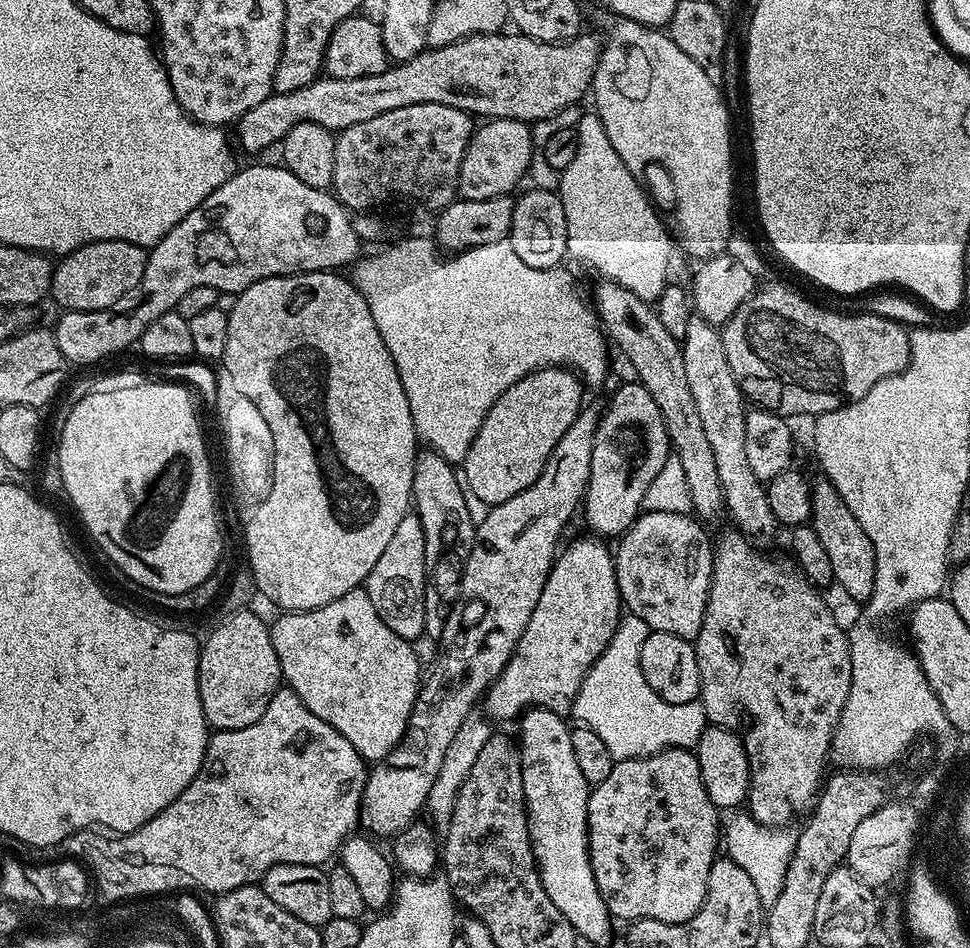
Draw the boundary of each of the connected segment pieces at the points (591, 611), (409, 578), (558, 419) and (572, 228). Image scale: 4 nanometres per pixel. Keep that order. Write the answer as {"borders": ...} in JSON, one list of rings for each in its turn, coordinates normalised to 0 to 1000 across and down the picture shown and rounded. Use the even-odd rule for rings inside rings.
{"borders":[[[[594,570],[584,578],[569,593],[563,618],[559,618],[559,631],[555,631],[555,639],[551,639],[551,648],[546,648],[546,660],[542,660],[531,688],[524,695],[524,701],[508,716],[498,735],[497,743],[503,746],[502,754],[508,761],[531,761],[546,747],[565,747],[578,753],[589,752],[605,709],[632,678],[631,670],[634,669],[635,661],[636,667],[640,661],[641,636],[634,608],[633,586],[629,578],[627,580],[619,570]]],[[[422,542],[410,551],[398,580],[394,580],[394,589],[386,593],[386,601],[381,601],[377,613],[377,623],[381,635],[386,635],[386,643],[390,643],[390,652],[422,677],[429,677],[437,667],[437,560],[433,547]]],[[[560,388],[530,403],[530,407],[505,428],[476,486],[476,506],[481,518],[488,524],[491,522],[499,534],[506,534],[522,530],[545,515],[555,500],[559,500],[571,470],[575,470],[575,462],[579,462],[599,438],[601,412],[598,398],[585,388]]],[[[612,120],[599,121],[592,132],[595,158],[588,175],[577,182],[575,206],[584,226],[585,269],[611,283],[615,292],[631,295],[649,306],[660,316],[674,319],[690,299],[689,277],[695,253],[672,220],[666,204],[629,154],[621,129]]]]}

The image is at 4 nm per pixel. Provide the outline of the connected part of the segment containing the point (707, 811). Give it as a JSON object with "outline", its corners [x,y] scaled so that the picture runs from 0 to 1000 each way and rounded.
{"outline":[[[684,789],[682,792],[676,793],[672,797],[663,797],[657,802],[634,803],[629,816],[625,820],[625,825],[613,828],[606,836],[606,900],[612,918],[612,930],[616,930],[616,939],[632,967],[636,972],[643,970],[642,973],[677,970],[688,975],[702,975],[715,968],[715,964],[720,964],[720,960],[728,947],[732,914],[740,905],[738,890],[740,895],[744,886],[742,861],[743,858],[736,850],[736,846],[732,846],[732,838],[728,838],[728,829],[724,825],[724,816],[718,803],[716,792],[708,789]]]}

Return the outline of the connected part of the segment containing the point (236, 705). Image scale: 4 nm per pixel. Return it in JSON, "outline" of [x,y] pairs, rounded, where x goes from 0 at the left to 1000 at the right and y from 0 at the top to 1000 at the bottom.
{"outline":[[[248,643],[240,646],[214,671],[214,676],[209,676],[206,685],[206,701],[204,707],[204,724],[208,736],[208,749],[214,758],[214,767],[219,770],[232,772],[233,770],[249,770],[270,753],[274,753],[274,745],[278,745],[278,736],[291,724],[289,699],[287,690],[282,686],[282,677],[277,659],[267,654],[261,646]]]}

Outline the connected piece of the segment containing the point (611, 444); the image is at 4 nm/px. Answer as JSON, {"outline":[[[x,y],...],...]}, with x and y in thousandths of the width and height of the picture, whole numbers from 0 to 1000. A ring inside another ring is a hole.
{"outline":[[[651,404],[641,406],[632,416],[627,431],[619,439],[619,447],[612,458],[606,513],[600,528],[600,544],[602,540],[607,555],[619,565],[638,566],[655,552],[664,535],[664,522],[667,515],[670,514],[670,508],[674,508],[674,504],[678,504],[678,496],[682,496],[687,483],[691,480],[689,455],[685,448],[682,437],[678,432],[678,424],[674,424],[670,411],[666,411],[663,405]]]}

